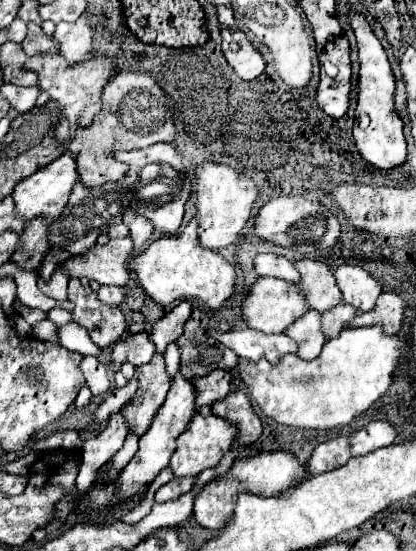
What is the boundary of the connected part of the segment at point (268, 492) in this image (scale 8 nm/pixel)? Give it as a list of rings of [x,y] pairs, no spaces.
[[[275,450],[275,452],[261,452],[259,456],[241,458],[235,460],[231,470],[223,476],[213,478],[209,484],[203,486],[203,490],[195,496],[193,502],[193,518],[203,526],[211,530],[221,530],[223,524],[231,518],[237,496],[243,492],[257,494],[257,496],[279,496],[285,488],[293,486],[293,482],[301,482],[305,476],[305,466],[297,462],[297,458],[289,452]]]

